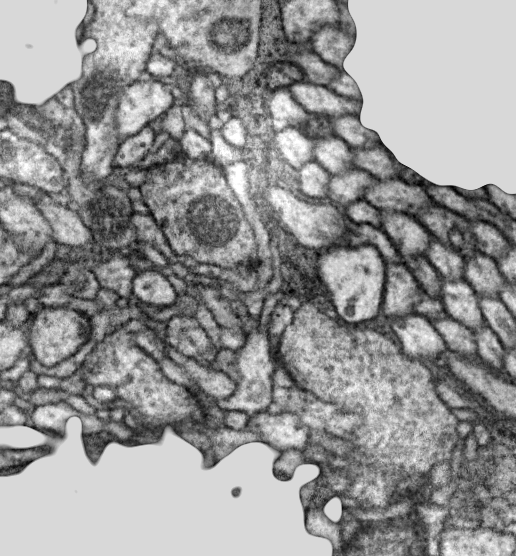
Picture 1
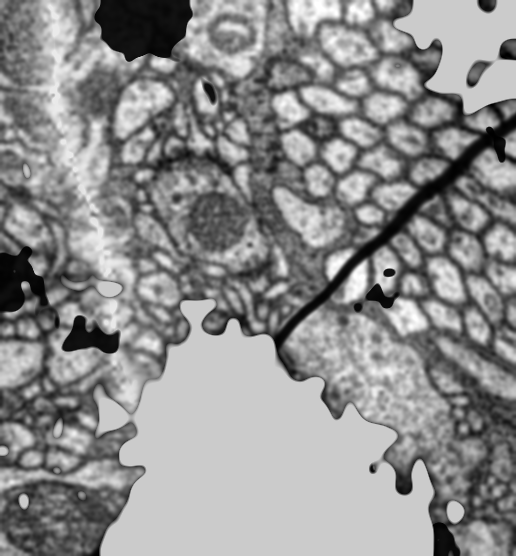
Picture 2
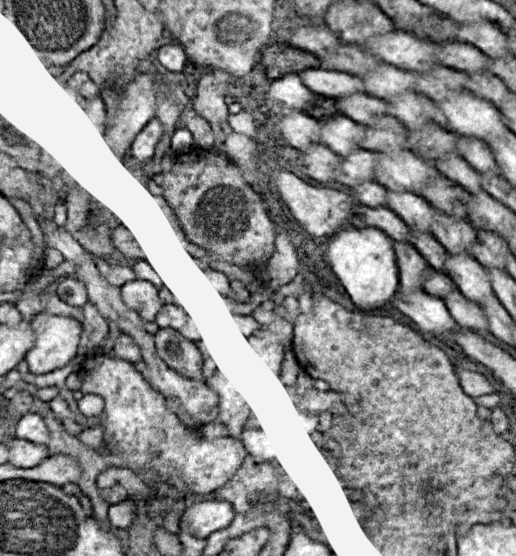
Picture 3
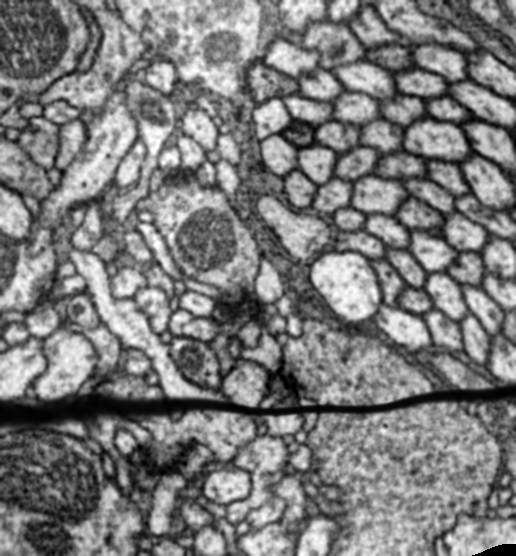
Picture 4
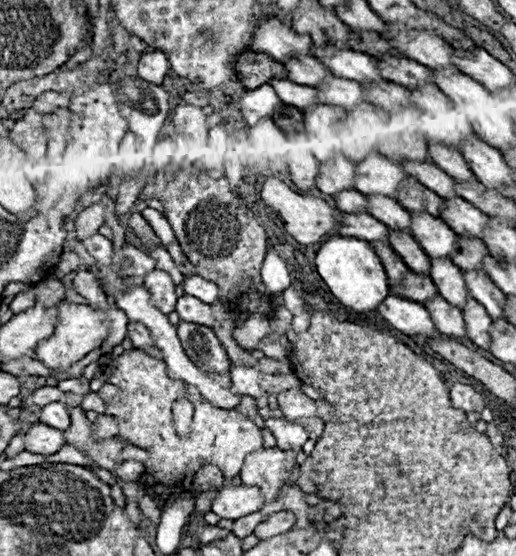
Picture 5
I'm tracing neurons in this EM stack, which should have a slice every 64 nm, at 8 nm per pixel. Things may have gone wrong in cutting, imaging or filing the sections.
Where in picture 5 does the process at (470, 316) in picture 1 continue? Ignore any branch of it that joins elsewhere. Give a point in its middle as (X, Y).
(445, 274)

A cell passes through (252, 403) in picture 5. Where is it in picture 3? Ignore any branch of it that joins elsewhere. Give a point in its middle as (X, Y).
(212, 431)

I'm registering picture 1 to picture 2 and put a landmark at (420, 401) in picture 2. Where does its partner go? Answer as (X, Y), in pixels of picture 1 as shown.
(428, 416)

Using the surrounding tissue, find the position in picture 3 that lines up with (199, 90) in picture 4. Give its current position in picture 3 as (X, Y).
(208, 72)

